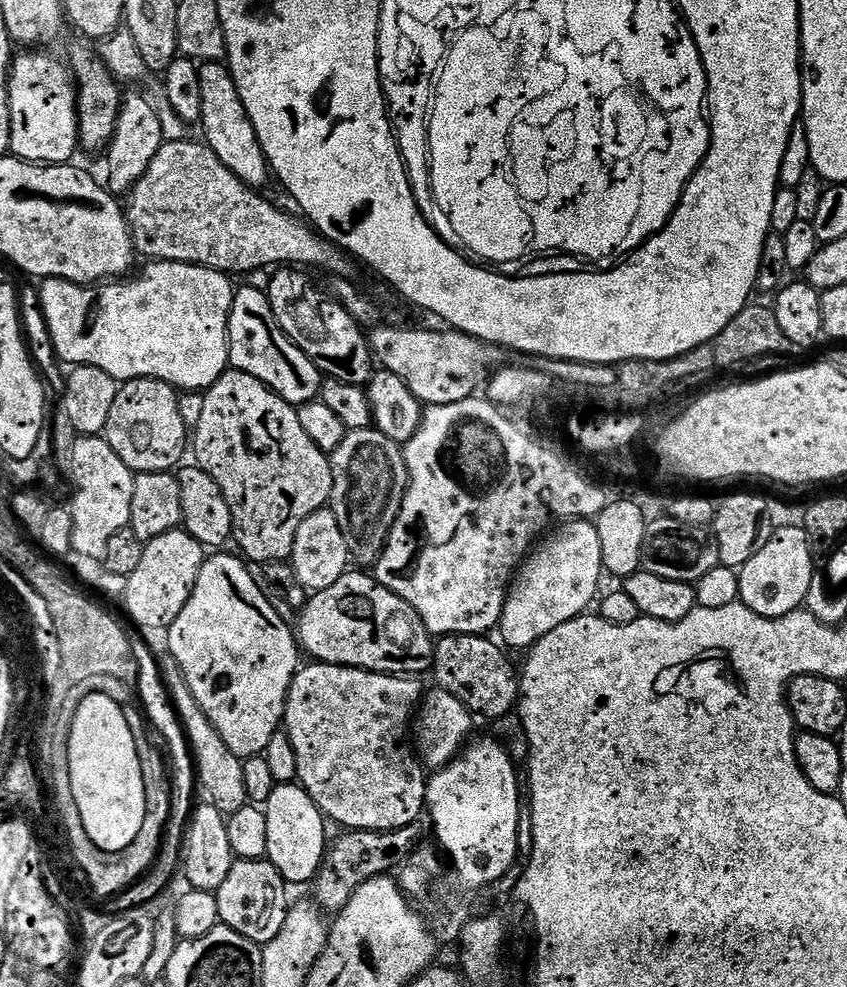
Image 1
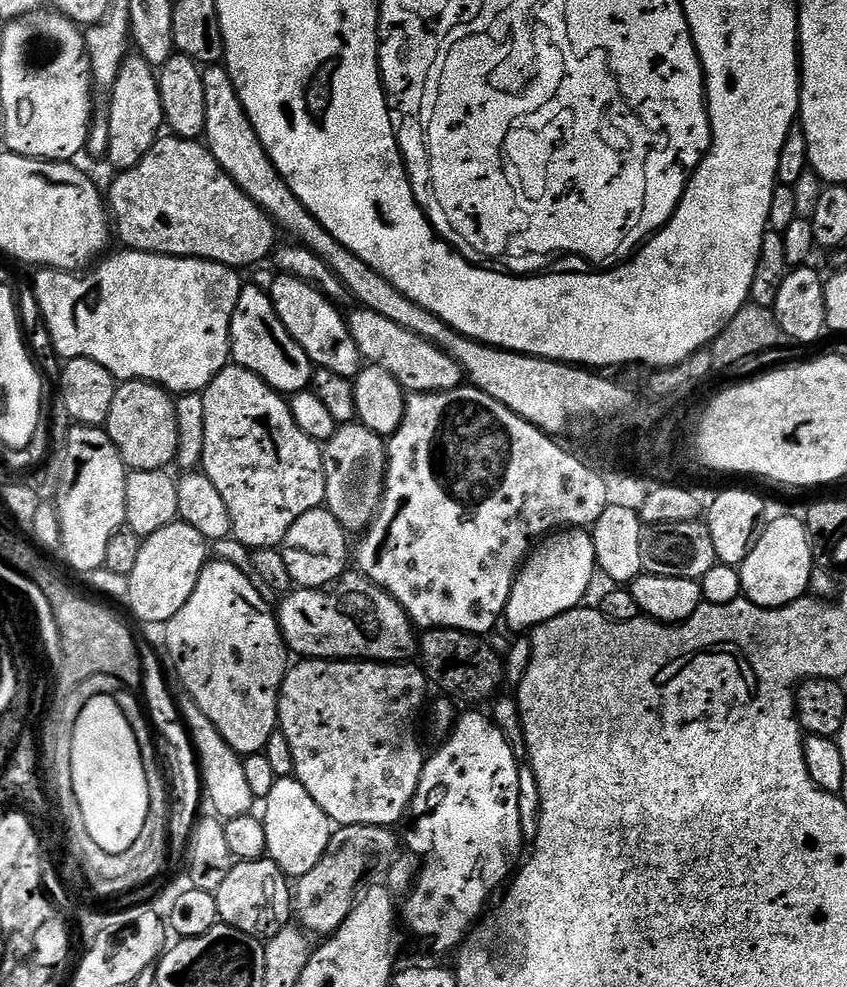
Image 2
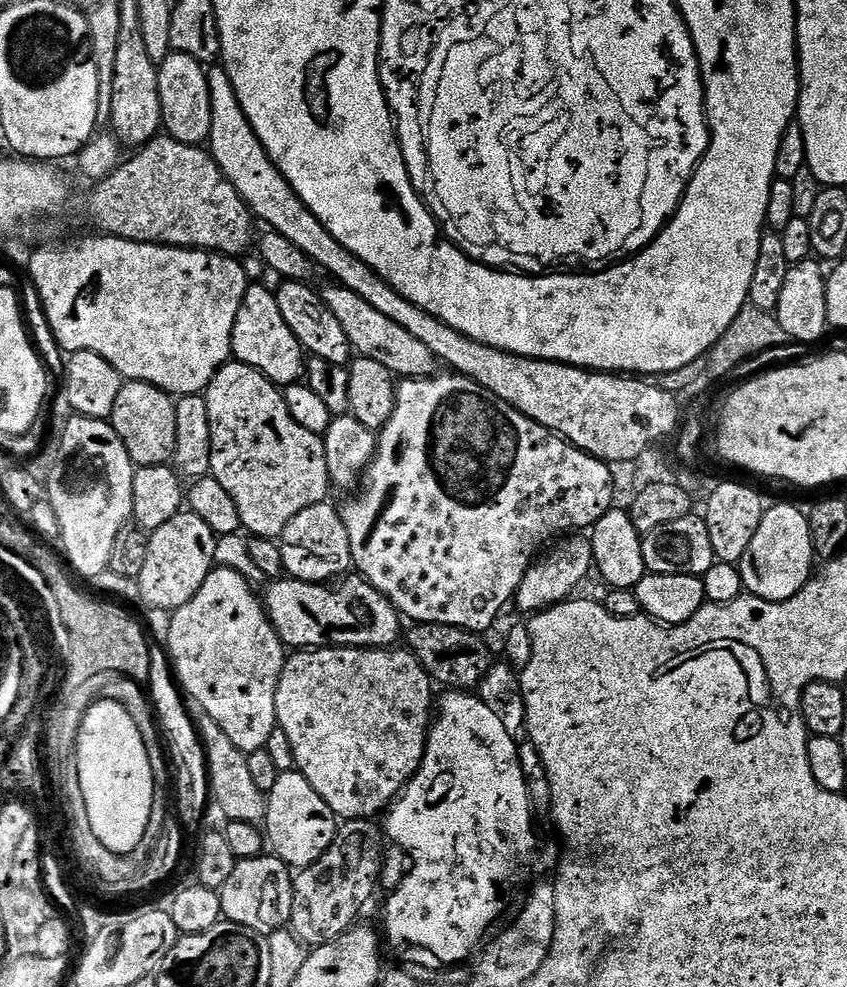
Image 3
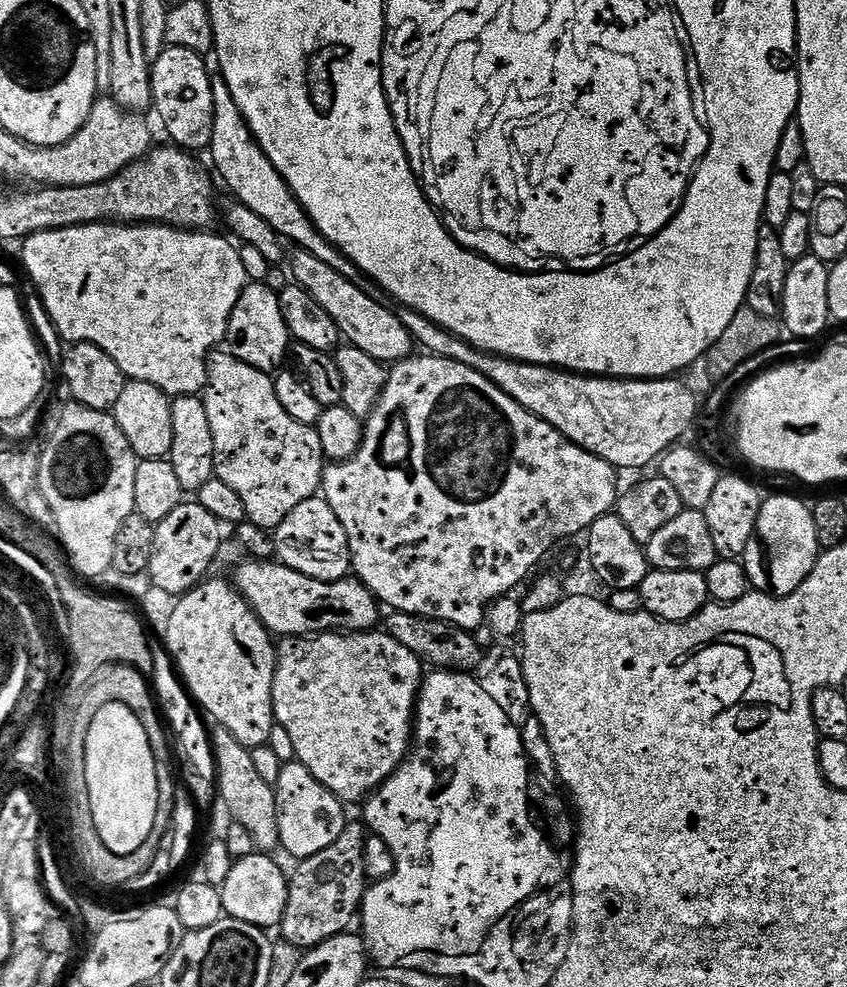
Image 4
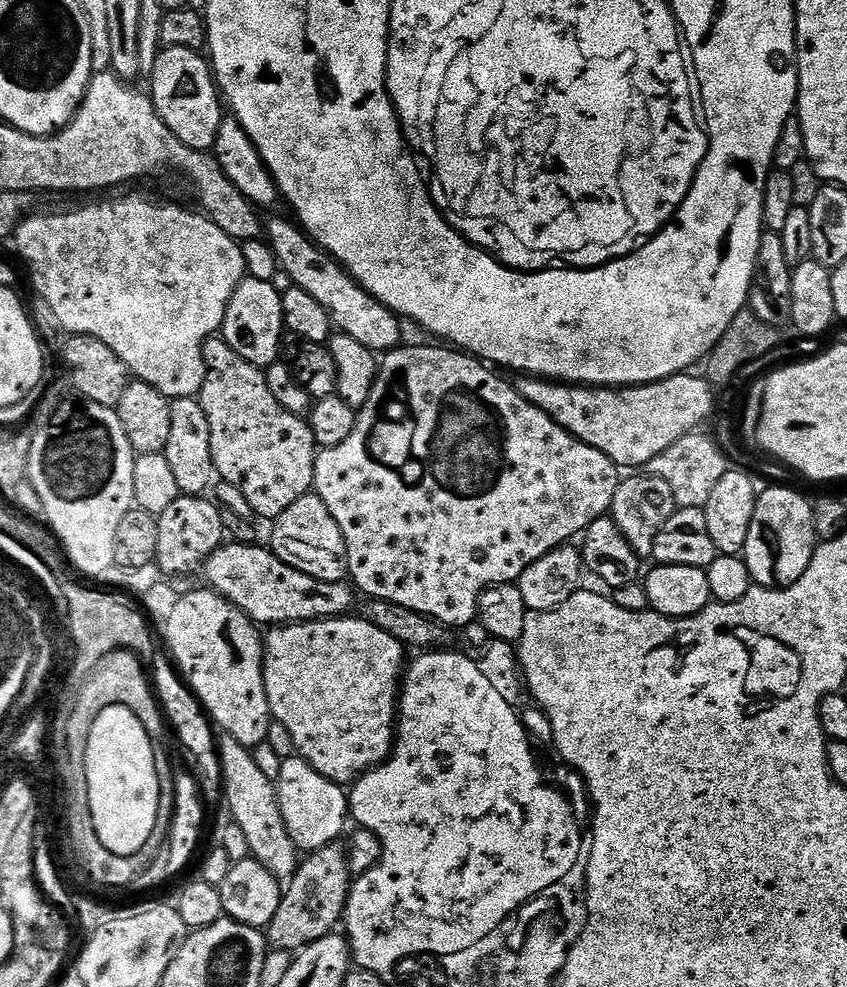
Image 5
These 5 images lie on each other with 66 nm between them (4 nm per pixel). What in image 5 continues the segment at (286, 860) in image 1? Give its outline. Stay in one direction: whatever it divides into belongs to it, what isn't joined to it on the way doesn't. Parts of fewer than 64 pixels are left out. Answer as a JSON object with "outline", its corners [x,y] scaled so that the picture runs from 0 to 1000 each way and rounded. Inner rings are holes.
{"outline":[[[352,765],[335,770],[333,784],[323,793],[333,833],[338,833],[338,841],[342,841],[342,849],[347,849],[355,864],[374,863],[380,857],[398,854],[403,850],[400,847],[407,846],[406,838],[413,835],[412,803],[403,795],[390,792],[390,788],[380,788],[366,772]]]}

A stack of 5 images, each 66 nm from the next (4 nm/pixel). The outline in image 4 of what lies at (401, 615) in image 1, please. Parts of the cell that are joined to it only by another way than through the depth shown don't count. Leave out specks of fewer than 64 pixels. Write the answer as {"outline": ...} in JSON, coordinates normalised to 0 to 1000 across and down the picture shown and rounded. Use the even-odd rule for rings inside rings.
{"outline":[[[289,566],[277,576],[276,595],[327,645],[374,644],[378,640],[437,640],[450,631],[451,616],[439,599],[419,586],[375,589],[321,567]]]}

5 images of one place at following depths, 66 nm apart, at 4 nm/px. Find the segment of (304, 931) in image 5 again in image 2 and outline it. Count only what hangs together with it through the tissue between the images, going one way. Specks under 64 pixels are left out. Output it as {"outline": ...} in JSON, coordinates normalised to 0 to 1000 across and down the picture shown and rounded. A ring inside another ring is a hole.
{"outline":[[[401,837],[393,842],[390,849],[390,857],[385,865],[366,881],[366,886],[353,889],[347,896],[347,928],[352,933],[353,939],[366,945],[370,949],[386,950],[413,930],[418,918],[425,913],[426,908],[445,895],[444,892],[455,887],[468,868],[475,863],[472,851],[466,847],[463,839],[452,839],[451,837]]]}

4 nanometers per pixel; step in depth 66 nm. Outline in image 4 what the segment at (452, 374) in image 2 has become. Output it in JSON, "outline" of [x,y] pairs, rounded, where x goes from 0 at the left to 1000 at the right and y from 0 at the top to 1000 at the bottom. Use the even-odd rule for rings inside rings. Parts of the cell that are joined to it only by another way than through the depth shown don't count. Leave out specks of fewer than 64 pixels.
{"outline":[[[349,251],[346,256],[346,259],[345,256],[342,259],[345,280],[349,283],[346,285],[353,291],[360,292],[366,302],[371,302],[371,306],[375,306],[375,310],[380,310],[380,314],[385,314],[390,322],[394,322],[405,343],[414,352],[429,355],[431,359],[437,359],[437,363],[455,371],[481,365],[488,360],[486,339],[482,337],[466,315],[462,316],[456,309],[447,308],[450,305],[438,300],[425,288],[413,286],[413,282],[404,282],[404,278],[394,274],[394,270],[385,270],[385,265],[371,261],[371,257],[366,257],[359,251]]]}

